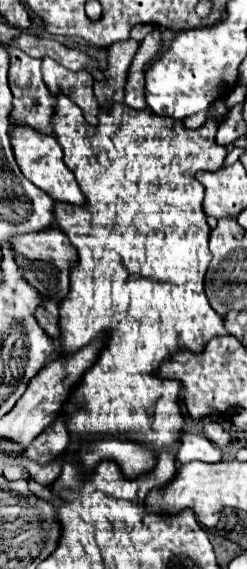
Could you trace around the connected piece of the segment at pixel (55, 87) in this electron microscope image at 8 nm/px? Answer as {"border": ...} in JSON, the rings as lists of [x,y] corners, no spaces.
{"border":[[[43,59],[43,81],[49,87],[53,97],[67,95],[73,103],[77,103],[85,115],[85,121],[97,125],[97,115],[101,111],[95,95],[93,95],[93,75],[89,71],[69,71],[63,65],[57,65],[53,59]]]}

